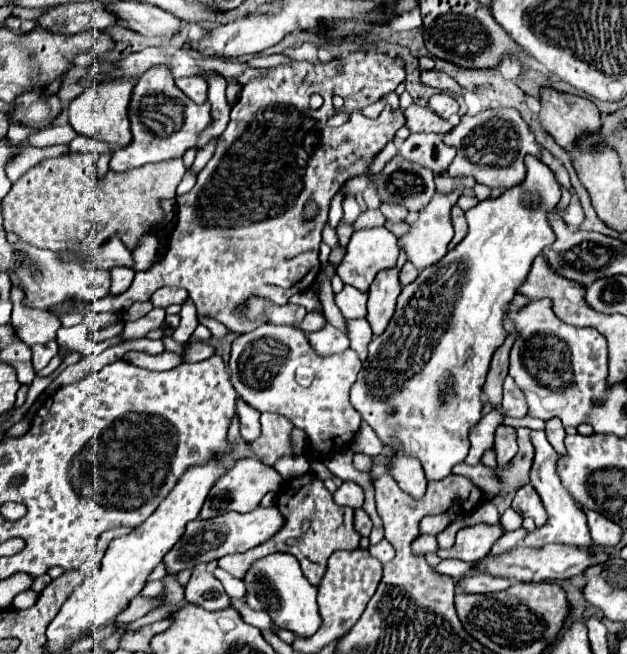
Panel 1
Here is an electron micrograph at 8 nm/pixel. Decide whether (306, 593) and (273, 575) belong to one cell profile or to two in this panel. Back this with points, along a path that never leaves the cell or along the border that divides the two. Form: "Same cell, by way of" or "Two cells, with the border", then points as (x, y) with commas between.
Same cell, by way of (290, 582)

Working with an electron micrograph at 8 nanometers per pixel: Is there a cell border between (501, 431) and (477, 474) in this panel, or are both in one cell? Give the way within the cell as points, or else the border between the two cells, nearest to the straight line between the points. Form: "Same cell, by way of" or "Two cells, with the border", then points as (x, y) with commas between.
Two cells, with the border (498, 468), (505, 469), (509, 465), (511, 465), (511, 461), (514, 459), (514, 456), (516, 456), (516, 454), (518, 453), (515, 429)

